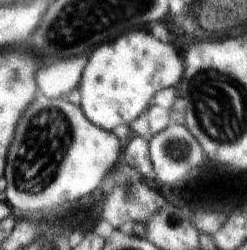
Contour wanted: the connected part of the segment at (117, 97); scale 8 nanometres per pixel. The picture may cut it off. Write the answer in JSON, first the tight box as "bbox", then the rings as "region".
{"bbox":[78,28,184,131],"region":[[[135,28],[113,42],[105,42],[96,47],[97,49],[91,55],[87,55],[87,65],[85,65],[83,77],[78,85],[79,93],[81,93],[80,108],[93,125],[105,131],[113,131],[119,125],[129,125],[141,113],[145,113],[148,106],[152,104],[153,96],[157,91],[177,87],[177,83],[181,81],[184,70],[183,58],[173,49],[170,42],[160,41],[151,34],[149,28]]]}

